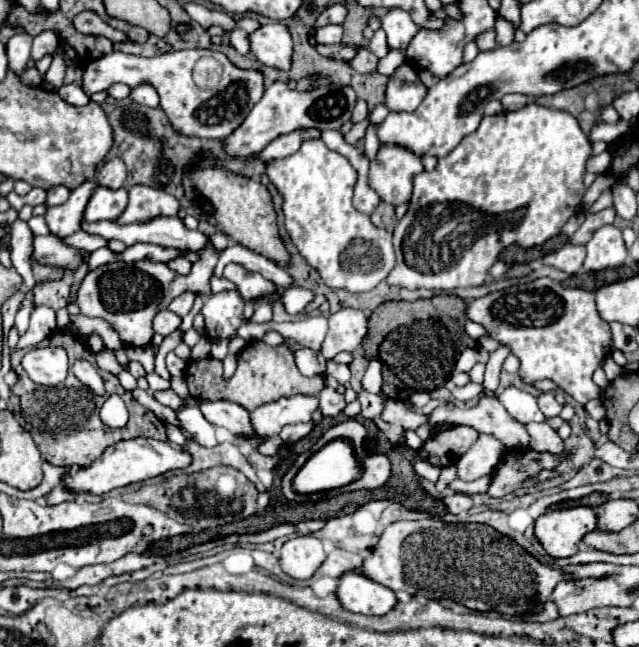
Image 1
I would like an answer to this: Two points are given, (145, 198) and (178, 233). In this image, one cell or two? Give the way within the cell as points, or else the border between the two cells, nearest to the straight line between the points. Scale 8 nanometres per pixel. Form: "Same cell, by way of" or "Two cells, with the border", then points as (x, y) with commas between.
Two cells, with the border (118, 221), (120, 224), (133, 224), (136, 222), (145, 222), (146, 220), (157, 218), (158, 216), (172, 217), (178, 215)

